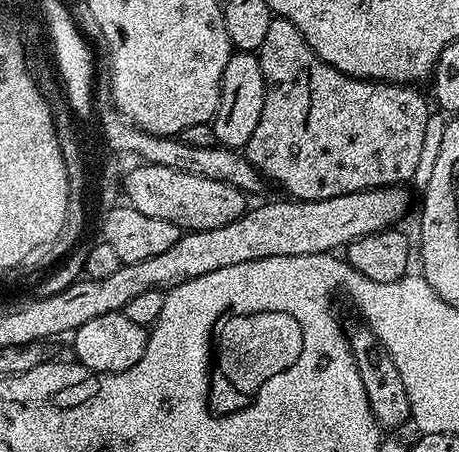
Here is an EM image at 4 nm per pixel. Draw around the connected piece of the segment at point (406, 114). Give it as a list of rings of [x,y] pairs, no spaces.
[[[278,18],[271,20],[267,28],[267,36],[263,40],[259,51],[263,80],[265,81],[265,99],[263,100],[263,116],[259,116],[259,124],[255,132],[251,132],[251,140],[243,148],[244,157],[249,159],[262,179],[274,182],[286,190],[290,199],[299,202],[314,202],[315,200],[331,200],[331,196],[347,196],[351,192],[360,190],[373,190],[377,186],[399,186],[412,179],[415,168],[418,167],[419,156],[422,153],[423,136],[426,135],[427,118],[431,113],[431,102],[428,97],[420,94],[418,87],[413,84],[399,82],[374,82],[371,78],[353,78],[349,74],[339,72],[331,64],[327,64],[312,50],[309,42],[291,24],[291,20]]]

